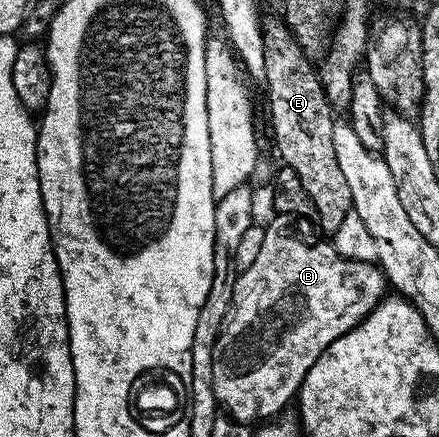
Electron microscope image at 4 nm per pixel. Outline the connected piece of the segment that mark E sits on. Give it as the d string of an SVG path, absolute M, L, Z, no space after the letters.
M276 18L263 25L264 40L265 40L265 76L264 84L268 86L268 116L272 119L272 136L276 139L276 148L280 151L280 156L283 163L290 170L294 170L298 174L298 178L302 178L302 186L306 186L306 194L310 194L310 202L314 202L314 210L316 215L314 217L315 223L320 223L320 228L325 234L331 234L338 230L338 226L342 226L342 221L346 219L346 214L353 211L352 195L350 194L350 185L346 183L346 177L342 174L342 166L338 166L338 154L334 154L334 130L332 129L334 123L334 109L332 103L328 101L327 96L324 94L324 84L319 79L319 73L315 68L315 65L311 62L311 59L305 54L303 50L298 46L297 40L293 37L293 34L288 29L288 25L281 19Z

